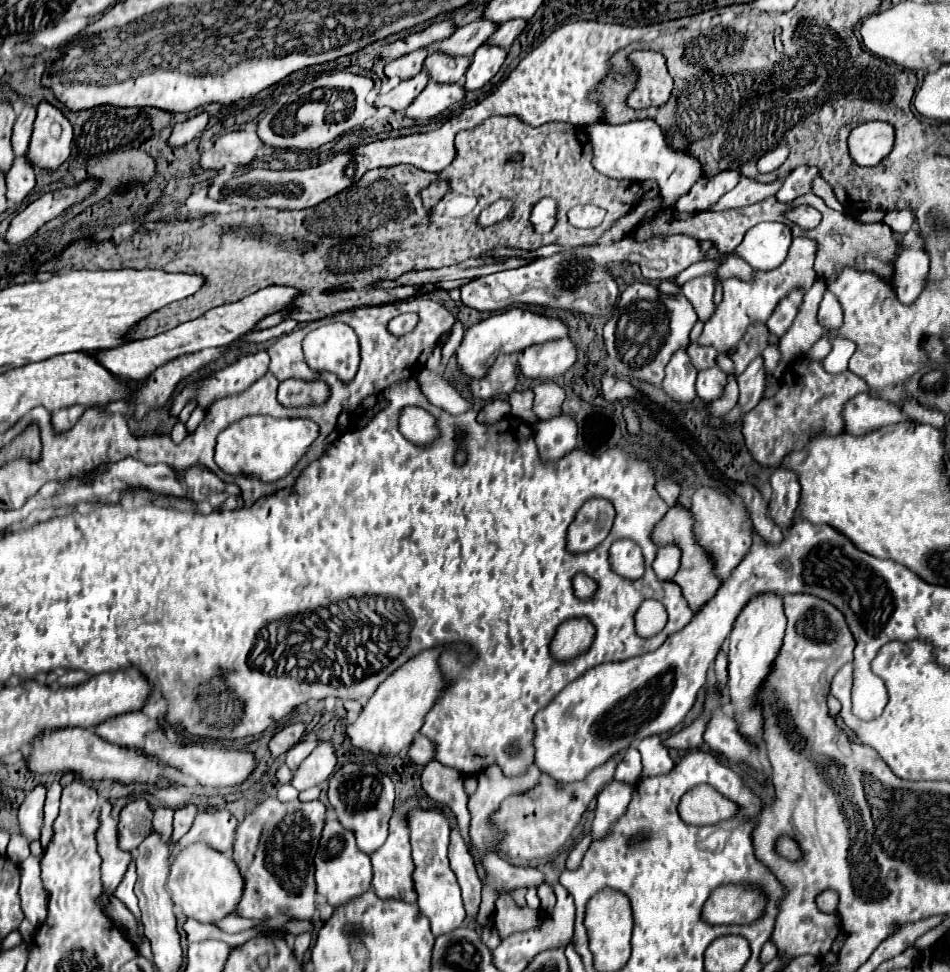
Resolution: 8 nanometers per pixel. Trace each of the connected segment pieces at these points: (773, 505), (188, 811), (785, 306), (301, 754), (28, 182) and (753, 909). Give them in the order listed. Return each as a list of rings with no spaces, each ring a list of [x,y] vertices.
[[[777,467],[771,475],[771,487],[773,487],[773,495],[769,501],[769,515],[785,531],[791,525],[795,511],[799,507],[799,499],[801,499],[799,477],[793,469]]]
[[[187,805],[187,807],[181,807],[175,811],[175,821],[173,821],[173,835],[171,839],[173,841],[179,841],[193,825],[193,819],[197,815],[197,805]]]
[[[797,287],[797,289],[793,289],[787,297],[783,297],[783,299],[779,301],[779,305],[775,307],[773,315],[771,315],[769,321],[767,321],[767,327],[769,327],[769,331],[771,331],[773,335],[783,337],[783,333],[791,327],[793,319],[795,319],[797,313],[799,313],[801,303],[803,303],[803,295],[805,295],[805,291]]]
[[[299,741],[293,749],[289,749],[287,751],[287,759],[285,759],[285,763],[287,763],[287,767],[293,771],[293,769],[297,769],[297,763],[301,763],[313,749],[315,749],[315,741]]]
[[[25,157],[15,159],[13,169],[7,173],[7,201],[19,205],[35,187],[33,167],[25,161]]]
[[[721,885],[703,906],[701,918],[711,925],[749,925],[763,917],[765,893],[757,885]]]

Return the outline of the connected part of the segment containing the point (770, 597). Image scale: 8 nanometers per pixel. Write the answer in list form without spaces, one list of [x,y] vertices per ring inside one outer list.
[[[759,593],[755,595],[745,609],[741,609],[739,617],[733,623],[733,631],[729,635],[729,681],[727,681],[727,691],[731,695],[731,705],[735,709],[735,721],[739,723],[739,731],[745,733],[745,737],[749,737],[751,741],[761,743],[761,733],[763,733],[763,721],[759,721],[761,717],[761,707],[755,703],[755,693],[761,687],[761,683],[765,681],[765,677],[769,675],[769,665],[773,663],[773,657],[777,657],[777,649],[781,647],[783,641],[783,633],[785,633],[785,613],[783,613],[783,597],[777,593]]]

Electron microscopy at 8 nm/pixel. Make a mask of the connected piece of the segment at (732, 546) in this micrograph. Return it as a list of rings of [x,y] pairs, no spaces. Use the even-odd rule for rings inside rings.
[[[699,487],[695,491],[691,511],[695,515],[695,537],[711,553],[713,561],[717,563],[717,573],[721,573],[721,579],[725,581],[731,569],[741,563],[741,557],[745,557],[753,541],[755,531],[749,525],[749,513],[743,505],[735,505],[727,493],[713,487]]]

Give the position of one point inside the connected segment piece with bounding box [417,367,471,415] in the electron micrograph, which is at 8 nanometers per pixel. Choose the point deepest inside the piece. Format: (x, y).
(437, 390)

